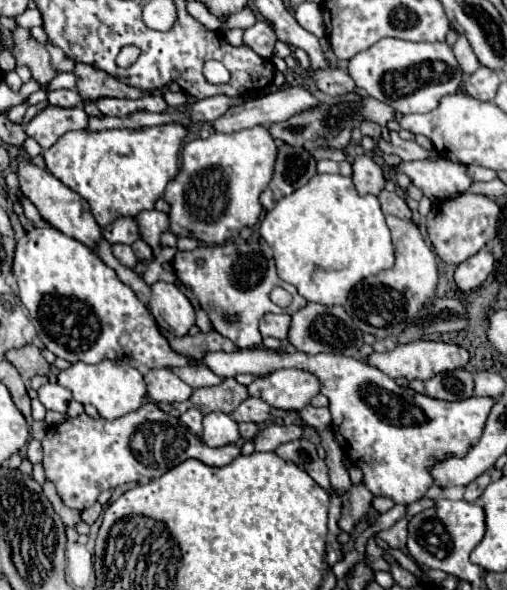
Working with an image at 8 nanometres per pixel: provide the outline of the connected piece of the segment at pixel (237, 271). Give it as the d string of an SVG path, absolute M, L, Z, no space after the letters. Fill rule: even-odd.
M227 241L223 245L199 245L197 249L193 251L177 251L175 259L173 259L173 271L177 275L177 279L189 287L195 297L199 299L203 311L209 315L211 323L213 323L213 329L217 333L221 333L223 337L229 337L239 349L253 349L253 347L259 347L261 345L261 333L259 333L259 319L265 315L265 313L289 313L293 315L297 309L303 309L307 305L307 301L297 293L297 289L285 281L281 281L277 277L277 269L275 269L275 259L273 259L273 253L271 253L271 247L265 243L265 241L259 241L257 247L253 249L253 253L241 253L237 249L237 245L233 241ZM273 287L283 287L287 289L291 295L293 295L293 303L287 307L287 309L281 309L277 307L271 299L269 299L269 293Z

